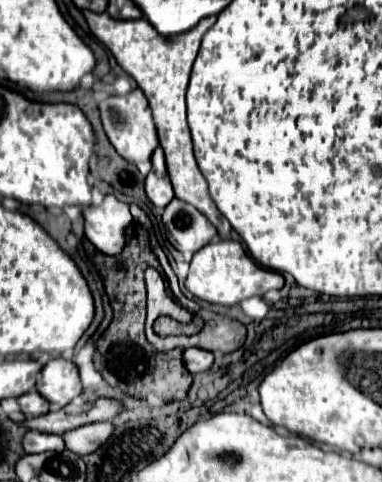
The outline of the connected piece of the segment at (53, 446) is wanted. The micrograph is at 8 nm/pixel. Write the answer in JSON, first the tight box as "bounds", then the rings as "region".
{"bounds":[24,431,64,453],"region":[[[28,431],[24,437],[24,451],[26,453],[44,453],[44,451],[62,453],[62,449],[64,449],[64,441],[60,435],[54,435],[54,433]]]}

